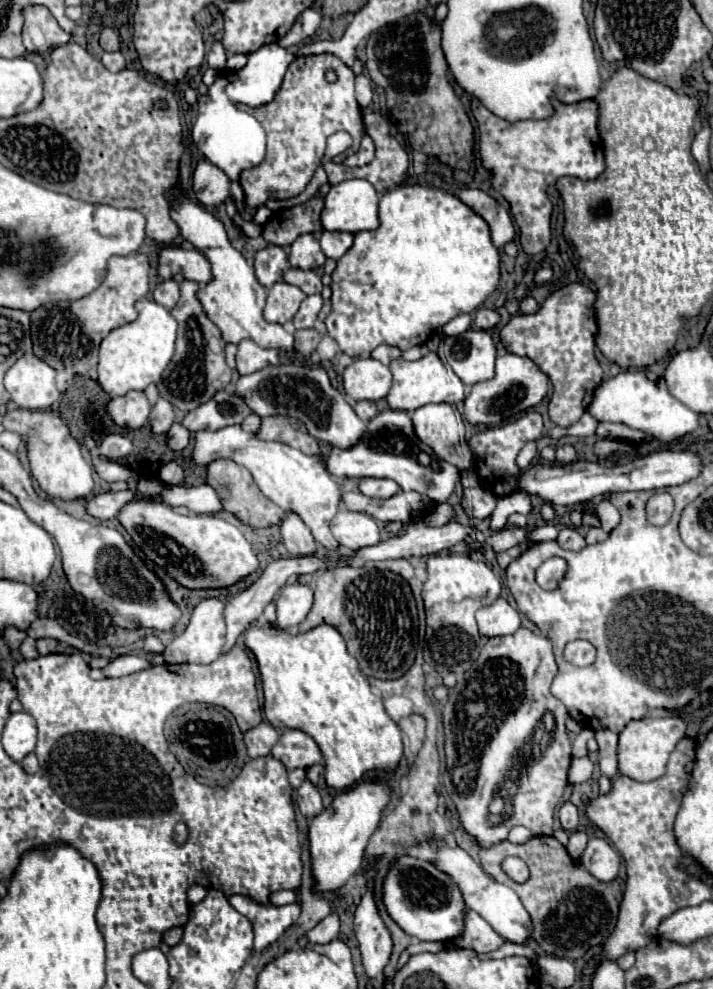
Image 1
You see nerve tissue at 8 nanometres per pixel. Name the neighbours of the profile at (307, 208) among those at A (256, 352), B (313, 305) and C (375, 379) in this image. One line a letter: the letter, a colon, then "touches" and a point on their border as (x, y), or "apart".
A: apart
B: apart
C: apart

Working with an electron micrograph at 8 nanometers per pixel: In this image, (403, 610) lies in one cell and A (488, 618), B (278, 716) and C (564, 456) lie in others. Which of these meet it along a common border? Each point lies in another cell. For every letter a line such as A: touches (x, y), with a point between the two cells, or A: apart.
A: apart
B: touches (345, 644)
C: apart

